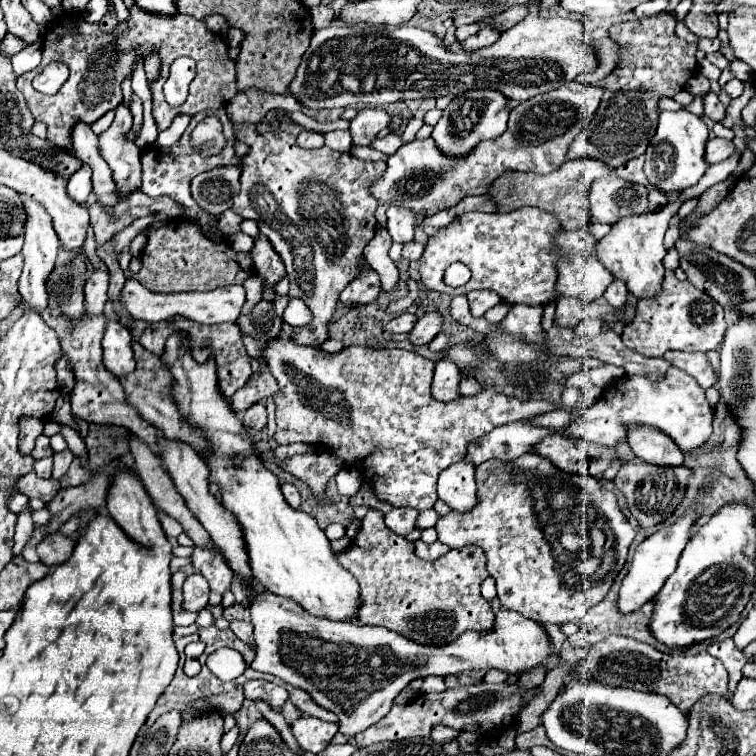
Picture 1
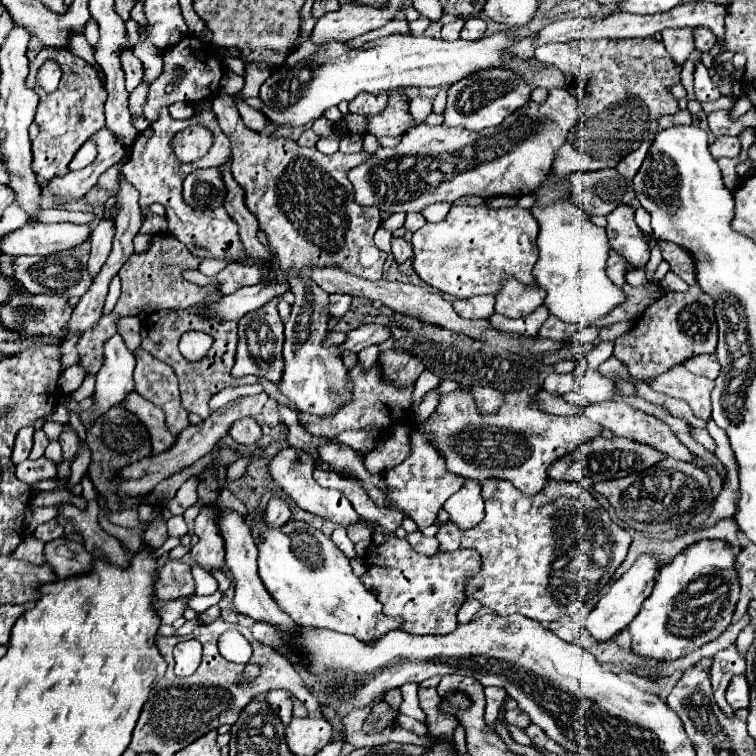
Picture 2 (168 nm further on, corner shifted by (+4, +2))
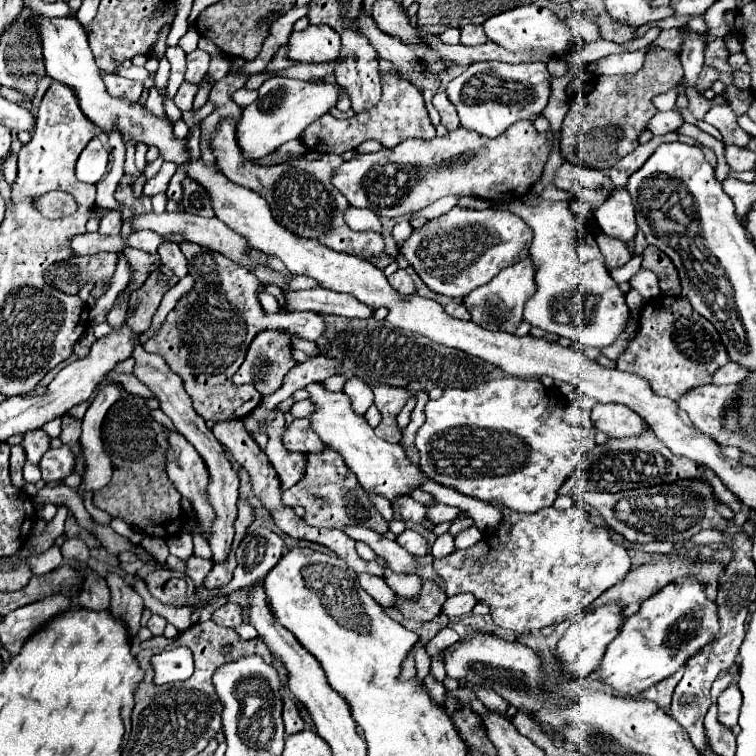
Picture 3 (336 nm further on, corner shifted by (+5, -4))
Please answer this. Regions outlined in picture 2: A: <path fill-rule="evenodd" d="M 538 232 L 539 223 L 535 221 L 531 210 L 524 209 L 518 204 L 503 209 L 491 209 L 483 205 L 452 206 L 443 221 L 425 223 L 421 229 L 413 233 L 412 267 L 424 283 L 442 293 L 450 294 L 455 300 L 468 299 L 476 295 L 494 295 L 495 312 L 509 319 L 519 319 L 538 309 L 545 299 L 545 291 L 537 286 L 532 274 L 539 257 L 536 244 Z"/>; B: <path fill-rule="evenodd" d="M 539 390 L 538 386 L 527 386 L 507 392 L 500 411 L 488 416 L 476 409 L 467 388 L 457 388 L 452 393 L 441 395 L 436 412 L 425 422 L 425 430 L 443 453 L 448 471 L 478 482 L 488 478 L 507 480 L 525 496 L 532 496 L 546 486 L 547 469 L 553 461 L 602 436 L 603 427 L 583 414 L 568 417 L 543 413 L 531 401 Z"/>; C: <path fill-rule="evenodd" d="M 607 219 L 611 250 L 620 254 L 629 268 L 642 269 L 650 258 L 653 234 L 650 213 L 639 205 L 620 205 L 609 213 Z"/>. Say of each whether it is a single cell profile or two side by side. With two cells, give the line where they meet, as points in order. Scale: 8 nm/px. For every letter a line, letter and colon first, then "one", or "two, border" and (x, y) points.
A: two, border (536, 286), (526, 285), (518, 279), (509, 277), (500, 286), (496, 295)
B: one
C: two, border (635, 205), (635, 222), (641, 230), (651, 235)

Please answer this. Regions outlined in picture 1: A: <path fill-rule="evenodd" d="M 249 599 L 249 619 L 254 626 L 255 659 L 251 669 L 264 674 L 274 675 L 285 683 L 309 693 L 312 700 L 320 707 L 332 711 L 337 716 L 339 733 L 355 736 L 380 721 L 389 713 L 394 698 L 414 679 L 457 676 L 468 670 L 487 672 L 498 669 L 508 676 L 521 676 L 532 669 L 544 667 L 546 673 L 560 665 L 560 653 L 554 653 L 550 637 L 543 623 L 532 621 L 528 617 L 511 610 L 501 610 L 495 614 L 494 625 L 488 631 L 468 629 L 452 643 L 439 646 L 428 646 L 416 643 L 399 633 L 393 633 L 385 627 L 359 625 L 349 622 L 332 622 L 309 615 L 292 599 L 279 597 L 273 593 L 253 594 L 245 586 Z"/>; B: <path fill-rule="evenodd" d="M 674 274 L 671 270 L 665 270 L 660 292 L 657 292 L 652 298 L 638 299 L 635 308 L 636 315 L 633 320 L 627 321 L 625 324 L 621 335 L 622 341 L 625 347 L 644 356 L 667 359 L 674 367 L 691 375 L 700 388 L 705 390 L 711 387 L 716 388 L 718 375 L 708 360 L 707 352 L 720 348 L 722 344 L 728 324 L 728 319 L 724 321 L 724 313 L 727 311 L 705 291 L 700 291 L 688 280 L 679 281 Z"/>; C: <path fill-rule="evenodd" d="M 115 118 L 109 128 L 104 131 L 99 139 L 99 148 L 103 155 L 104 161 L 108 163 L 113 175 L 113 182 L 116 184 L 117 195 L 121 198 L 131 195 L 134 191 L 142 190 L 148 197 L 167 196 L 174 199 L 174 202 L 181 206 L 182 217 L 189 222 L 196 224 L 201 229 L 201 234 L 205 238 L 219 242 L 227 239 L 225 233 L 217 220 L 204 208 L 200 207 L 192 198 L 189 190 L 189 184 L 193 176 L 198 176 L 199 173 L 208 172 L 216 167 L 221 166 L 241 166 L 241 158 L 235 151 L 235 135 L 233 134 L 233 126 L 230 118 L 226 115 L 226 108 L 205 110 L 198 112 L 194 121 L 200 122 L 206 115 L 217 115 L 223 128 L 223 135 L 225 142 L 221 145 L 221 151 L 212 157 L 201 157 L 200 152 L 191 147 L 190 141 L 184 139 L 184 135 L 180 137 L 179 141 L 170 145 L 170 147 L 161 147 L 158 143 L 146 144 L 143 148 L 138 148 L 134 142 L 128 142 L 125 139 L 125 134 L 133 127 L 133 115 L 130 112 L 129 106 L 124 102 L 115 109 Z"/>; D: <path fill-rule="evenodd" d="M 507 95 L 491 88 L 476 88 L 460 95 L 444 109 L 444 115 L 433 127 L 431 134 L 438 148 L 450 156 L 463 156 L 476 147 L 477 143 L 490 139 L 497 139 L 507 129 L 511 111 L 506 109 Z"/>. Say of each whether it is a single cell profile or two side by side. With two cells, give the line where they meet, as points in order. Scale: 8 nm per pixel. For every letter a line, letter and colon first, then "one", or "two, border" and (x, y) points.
A: one
B: two, border (706, 352), (674, 349), (668, 350), (662, 356)
C: two, border (141, 148), (139, 155), (140, 189)
D: one

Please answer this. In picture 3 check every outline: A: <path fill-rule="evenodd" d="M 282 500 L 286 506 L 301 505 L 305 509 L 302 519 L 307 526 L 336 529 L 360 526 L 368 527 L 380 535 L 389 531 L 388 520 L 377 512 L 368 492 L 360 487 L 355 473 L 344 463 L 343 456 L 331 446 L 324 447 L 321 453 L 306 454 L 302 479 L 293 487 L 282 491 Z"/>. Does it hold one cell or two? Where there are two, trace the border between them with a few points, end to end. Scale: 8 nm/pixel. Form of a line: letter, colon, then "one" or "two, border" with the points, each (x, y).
A: one

